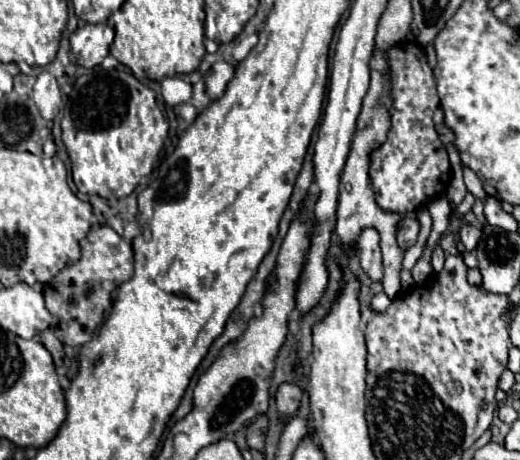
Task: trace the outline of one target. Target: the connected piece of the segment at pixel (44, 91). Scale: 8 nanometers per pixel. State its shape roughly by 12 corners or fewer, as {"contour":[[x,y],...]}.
{"contour":[[48,71],[34,83],[34,103],[52,121],[62,105],[60,87]]}

